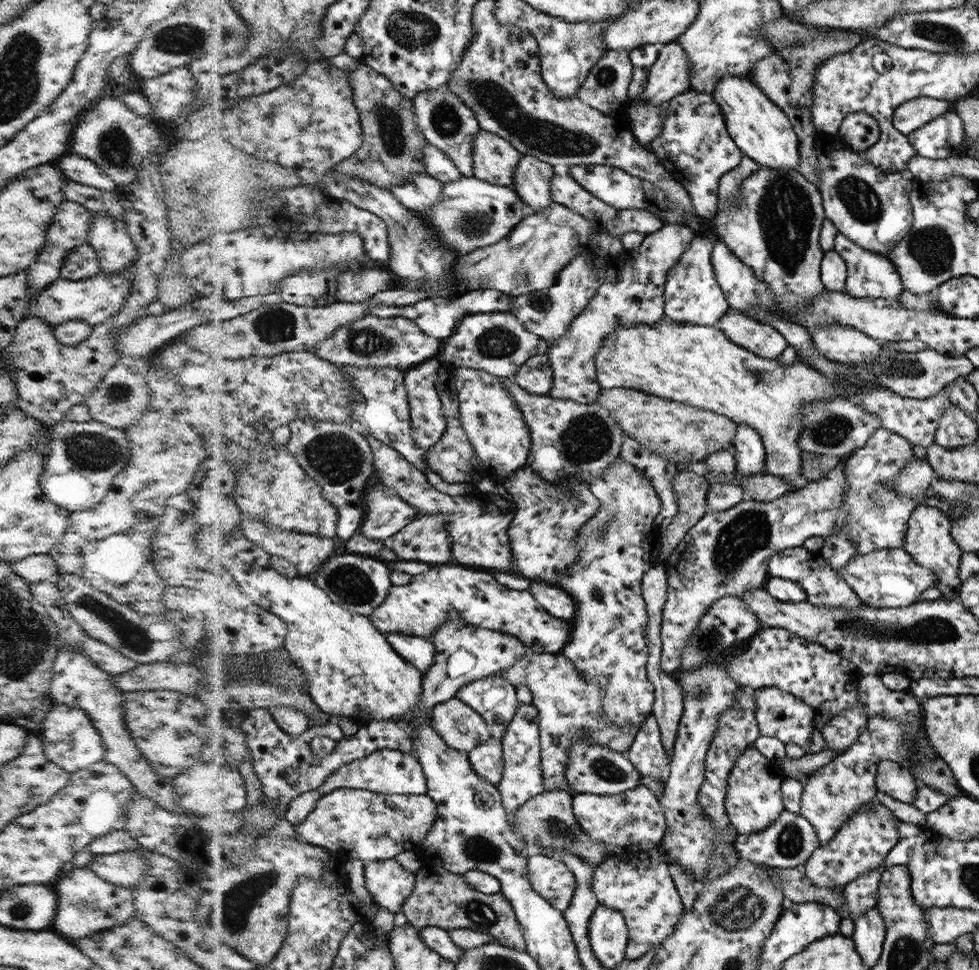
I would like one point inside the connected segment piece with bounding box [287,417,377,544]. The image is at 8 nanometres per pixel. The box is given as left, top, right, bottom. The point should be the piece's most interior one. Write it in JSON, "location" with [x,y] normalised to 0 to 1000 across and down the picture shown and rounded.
{"location":[349,473]}

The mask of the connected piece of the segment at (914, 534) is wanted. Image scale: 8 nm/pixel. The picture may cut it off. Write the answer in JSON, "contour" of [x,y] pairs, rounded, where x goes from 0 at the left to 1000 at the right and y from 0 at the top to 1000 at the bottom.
{"contour":[[[940,521],[934,525],[931,531],[930,544],[926,548],[926,559],[923,566],[926,566],[931,573],[944,586],[950,586],[958,594],[958,602],[954,604],[962,610],[962,616],[974,619],[980,616],[984,600],[981,598],[981,575],[984,570],[979,559],[971,552],[971,537],[962,525],[952,522]]]}

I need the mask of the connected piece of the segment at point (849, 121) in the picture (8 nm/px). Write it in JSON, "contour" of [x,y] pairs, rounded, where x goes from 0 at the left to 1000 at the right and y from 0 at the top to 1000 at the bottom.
{"contour":[[[883,114],[869,115],[861,124],[854,140],[871,156],[880,159],[899,144],[899,129],[889,116]]]}

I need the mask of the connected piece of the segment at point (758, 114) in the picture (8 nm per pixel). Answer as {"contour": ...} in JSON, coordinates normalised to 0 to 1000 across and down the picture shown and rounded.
{"contour":[[[742,77],[727,95],[739,113],[743,133],[759,159],[770,164],[774,173],[812,173],[815,171],[815,145],[805,119],[768,82],[767,79]]]}

